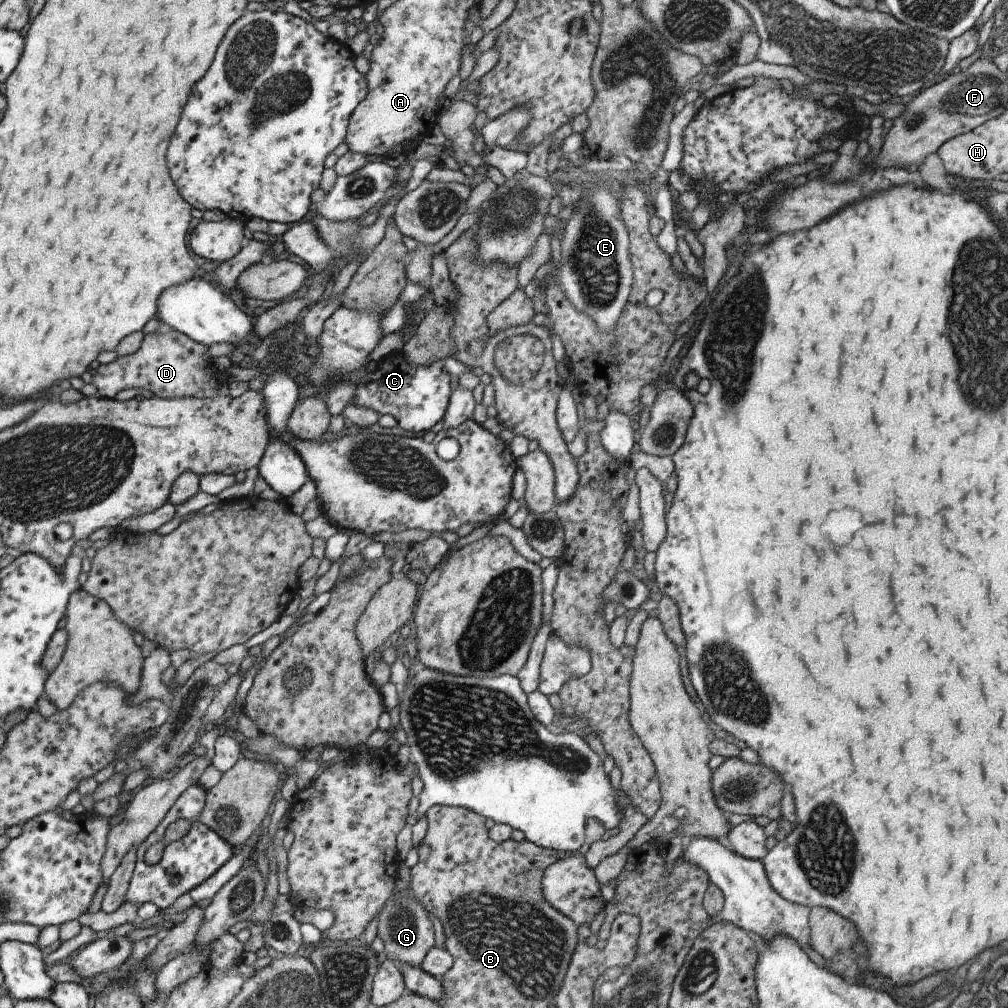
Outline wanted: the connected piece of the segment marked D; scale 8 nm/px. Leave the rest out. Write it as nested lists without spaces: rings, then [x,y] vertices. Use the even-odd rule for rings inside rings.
[[[160,325],[159,331],[144,335],[140,348],[131,355],[118,357],[108,364],[101,364],[96,374],[87,379],[98,390],[101,398],[114,398],[123,389],[142,388],[150,390],[154,397],[181,399],[182,397],[212,398],[219,395],[218,386],[224,383],[224,373],[206,369],[214,358],[208,357],[205,344],[197,343],[189,336],[168,325]]]

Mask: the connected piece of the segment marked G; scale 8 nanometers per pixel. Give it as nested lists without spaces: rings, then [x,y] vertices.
[[[410,888],[398,893],[394,890],[391,898],[377,912],[377,932],[383,940],[388,959],[392,959],[396,964],[419,966],[428,951],[435,946],[434,927],[427,914],[423,904],[411,894]]]

